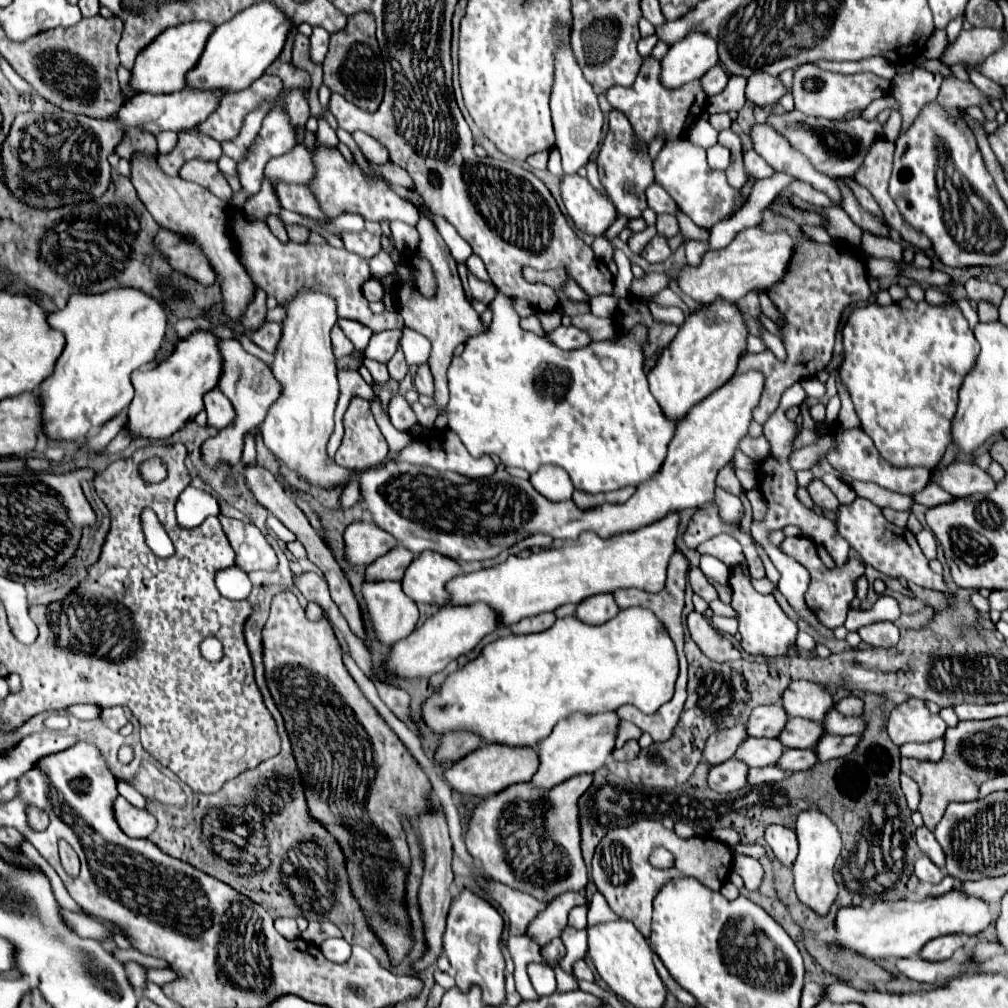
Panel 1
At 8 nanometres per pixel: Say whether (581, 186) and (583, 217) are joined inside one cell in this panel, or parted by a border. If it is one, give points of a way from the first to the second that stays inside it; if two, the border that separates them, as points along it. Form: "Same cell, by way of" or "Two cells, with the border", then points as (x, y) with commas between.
Same cell, by way of (578, 202)

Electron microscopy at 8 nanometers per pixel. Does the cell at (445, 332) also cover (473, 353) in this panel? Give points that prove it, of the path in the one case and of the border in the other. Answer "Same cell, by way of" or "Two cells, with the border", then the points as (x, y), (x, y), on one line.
Two cells, with the border (464, 344), (470, 338), (477, 336), (479, 333), (485, 332), (485, 327)

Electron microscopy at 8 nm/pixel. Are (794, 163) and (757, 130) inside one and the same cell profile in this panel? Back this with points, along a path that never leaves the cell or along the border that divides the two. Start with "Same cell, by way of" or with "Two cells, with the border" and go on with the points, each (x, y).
Same cell, by way of (773, 154)

